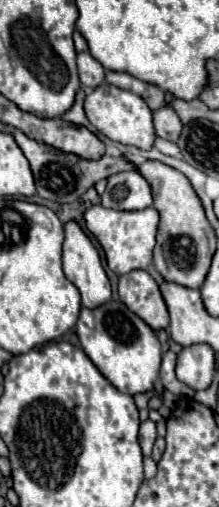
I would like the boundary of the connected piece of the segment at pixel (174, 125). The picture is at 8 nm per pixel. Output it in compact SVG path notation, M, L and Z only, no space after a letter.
M164 105L162 109L158 109L154 113L154 129L156 129L158 137L168 139L172 143L178 143L180 131L182 131L182 121L172 107Z

